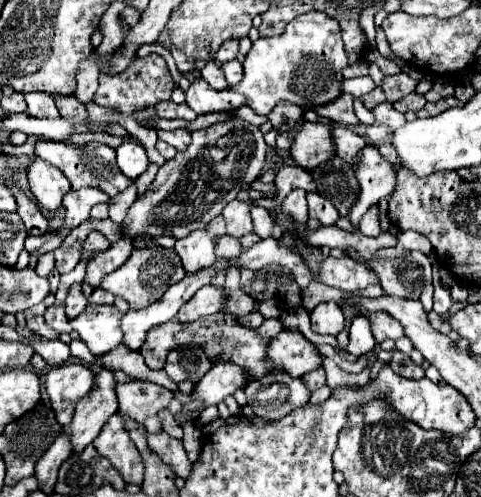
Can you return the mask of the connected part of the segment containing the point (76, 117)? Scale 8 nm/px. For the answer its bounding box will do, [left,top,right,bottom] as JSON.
[55,94,87,122]

